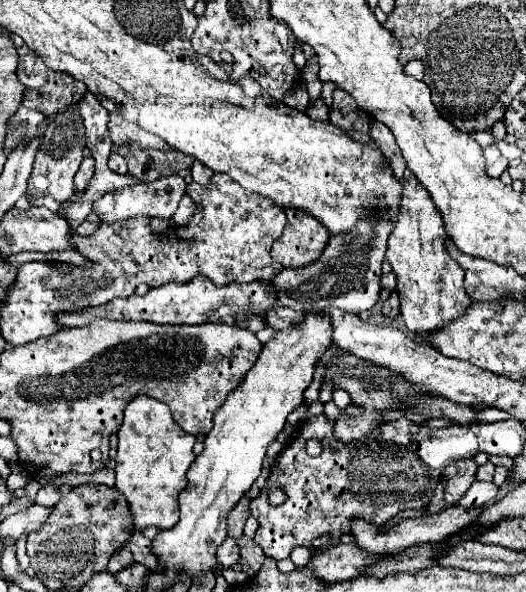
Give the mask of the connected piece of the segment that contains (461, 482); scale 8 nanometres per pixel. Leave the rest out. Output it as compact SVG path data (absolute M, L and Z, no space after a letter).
M473 458L469 460L457 460L453 464L449 464L443 472L443 476L447 478L447 488L445 488L445 502L455 504L473 484L475 480L475 472L477 472L477 464Z

